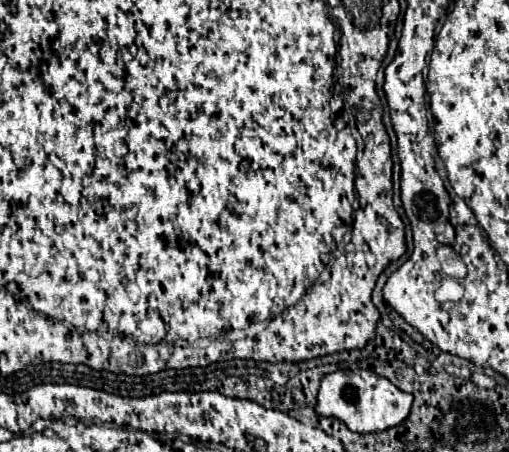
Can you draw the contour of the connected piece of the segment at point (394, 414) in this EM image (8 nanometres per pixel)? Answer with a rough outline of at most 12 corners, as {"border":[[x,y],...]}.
{"border":[[371,370],[327,374],[317,414],[353,432],[403,424],[413,396]]}

